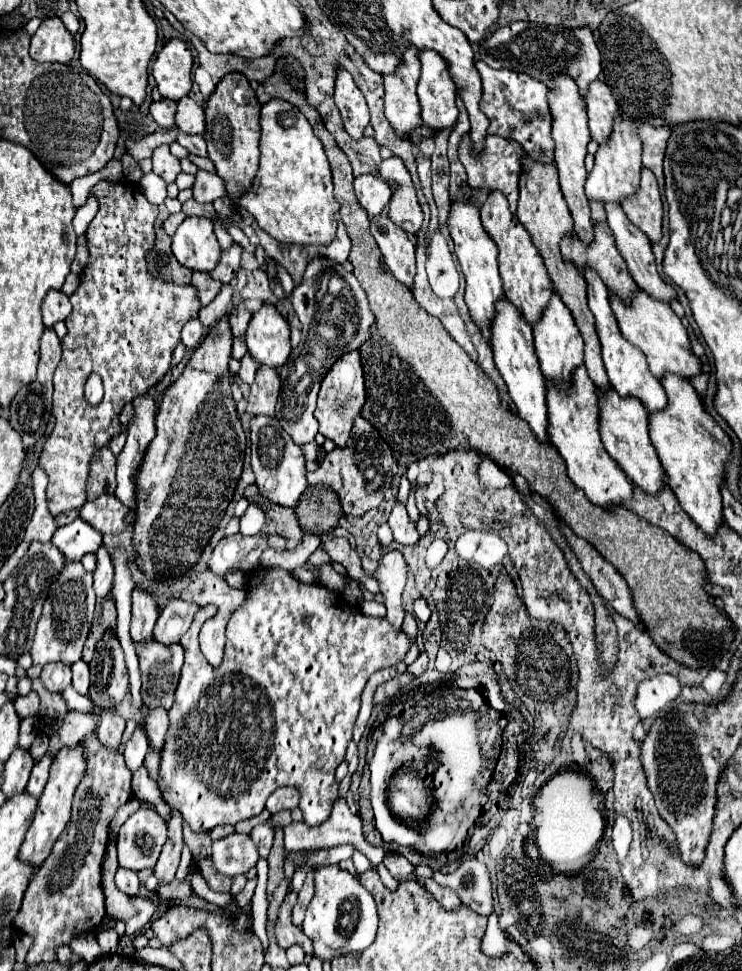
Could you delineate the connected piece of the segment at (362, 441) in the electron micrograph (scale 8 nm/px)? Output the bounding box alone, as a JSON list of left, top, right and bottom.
[307,415,393,517]

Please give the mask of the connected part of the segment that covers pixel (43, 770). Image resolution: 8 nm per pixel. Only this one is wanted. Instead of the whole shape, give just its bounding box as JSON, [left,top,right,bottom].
[27,753,51,799]

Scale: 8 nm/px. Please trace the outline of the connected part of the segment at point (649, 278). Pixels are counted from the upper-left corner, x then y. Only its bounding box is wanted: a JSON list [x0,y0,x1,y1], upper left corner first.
[605,203,675,303]

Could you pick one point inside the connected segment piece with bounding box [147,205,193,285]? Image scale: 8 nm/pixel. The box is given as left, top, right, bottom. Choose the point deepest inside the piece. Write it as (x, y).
(162, 262)

